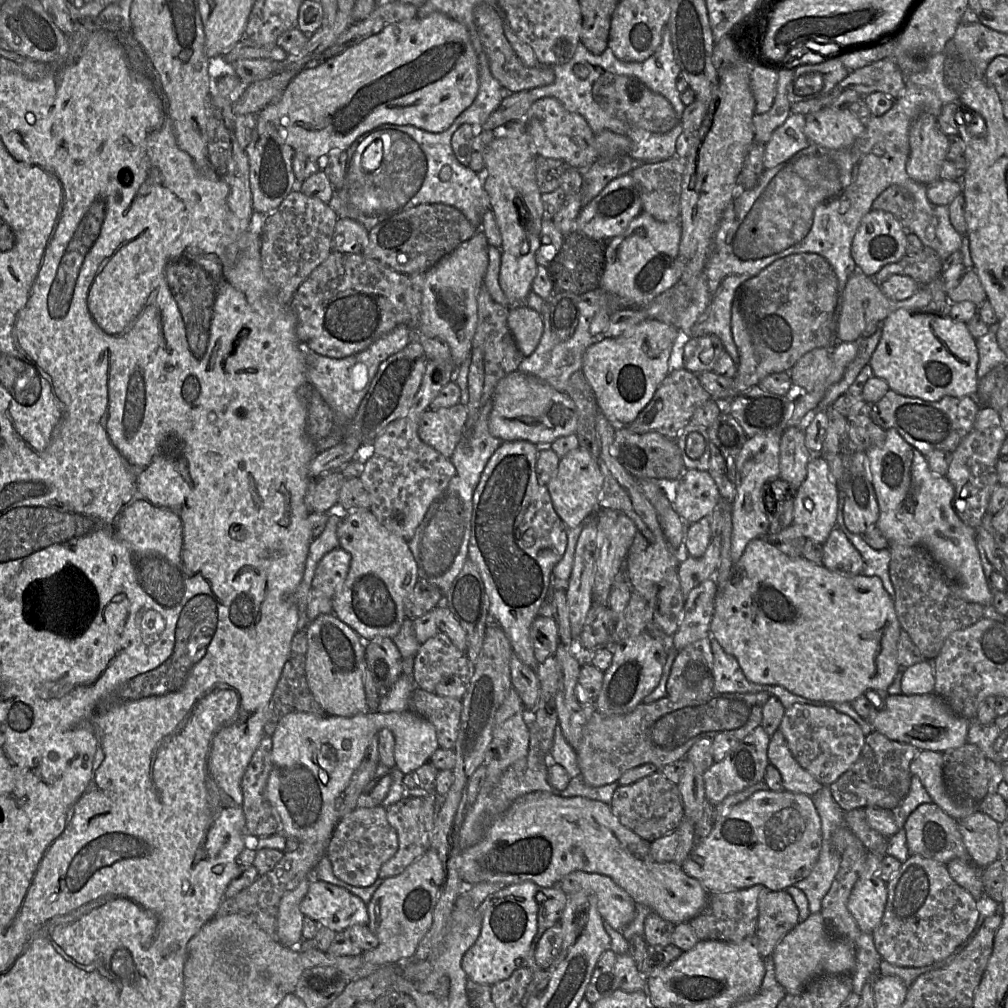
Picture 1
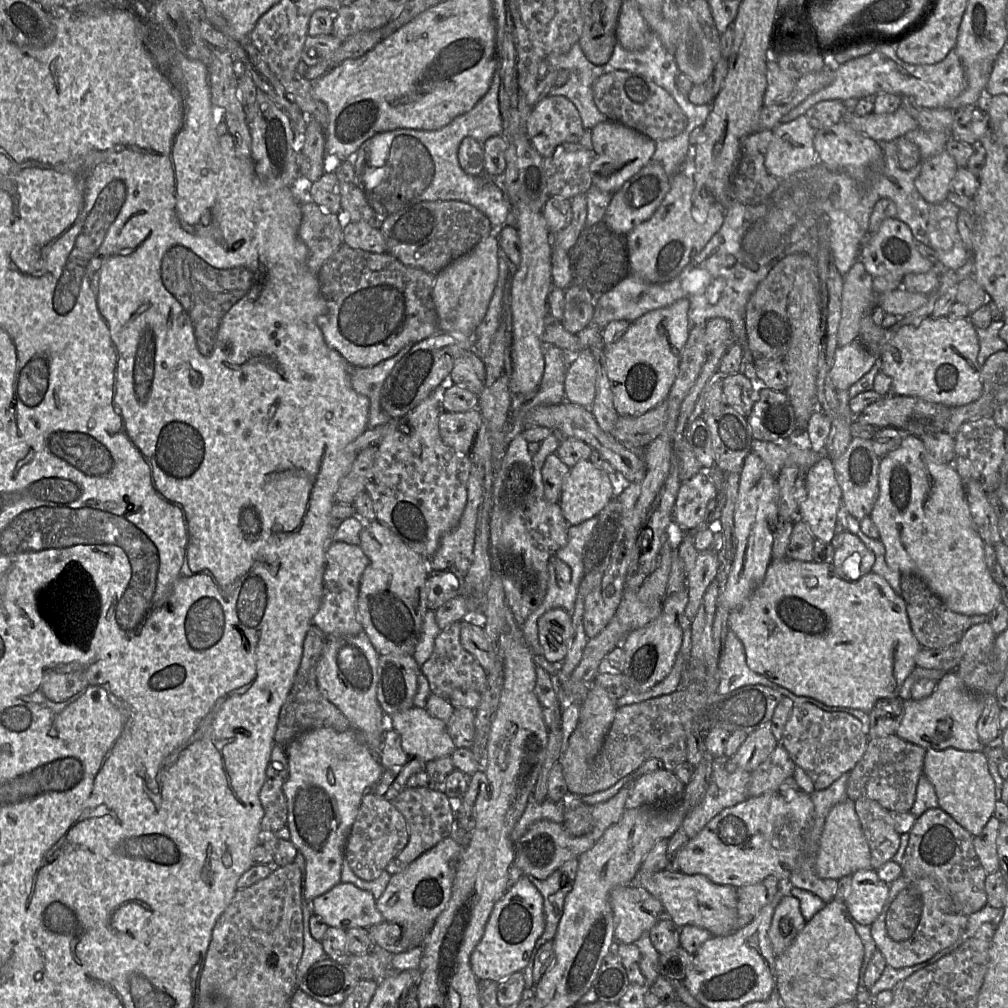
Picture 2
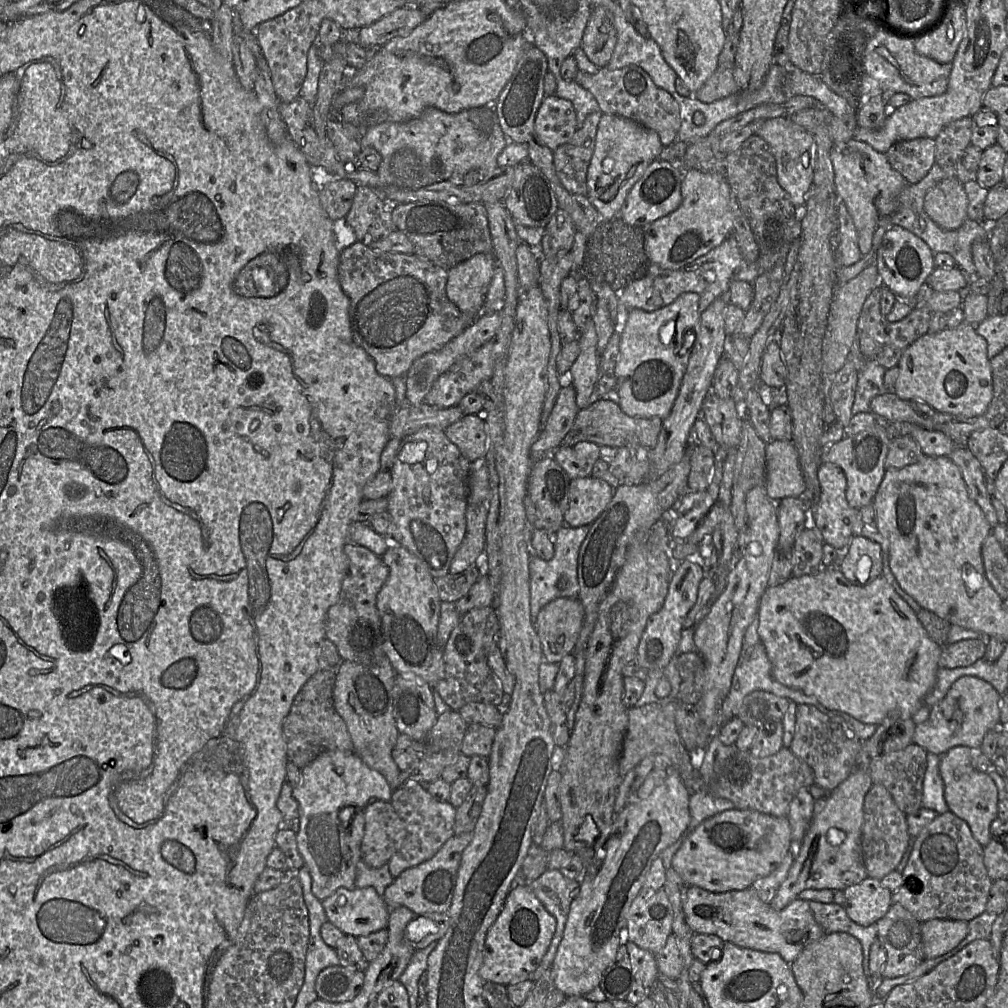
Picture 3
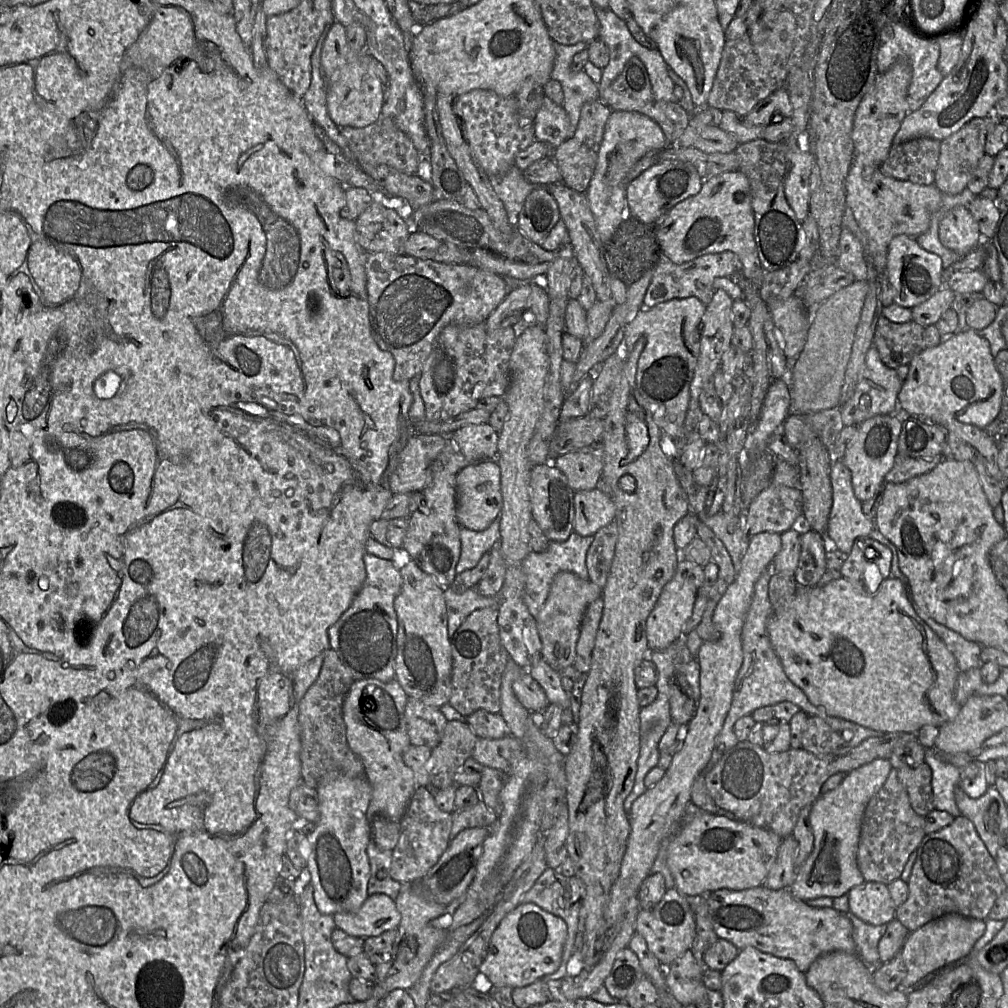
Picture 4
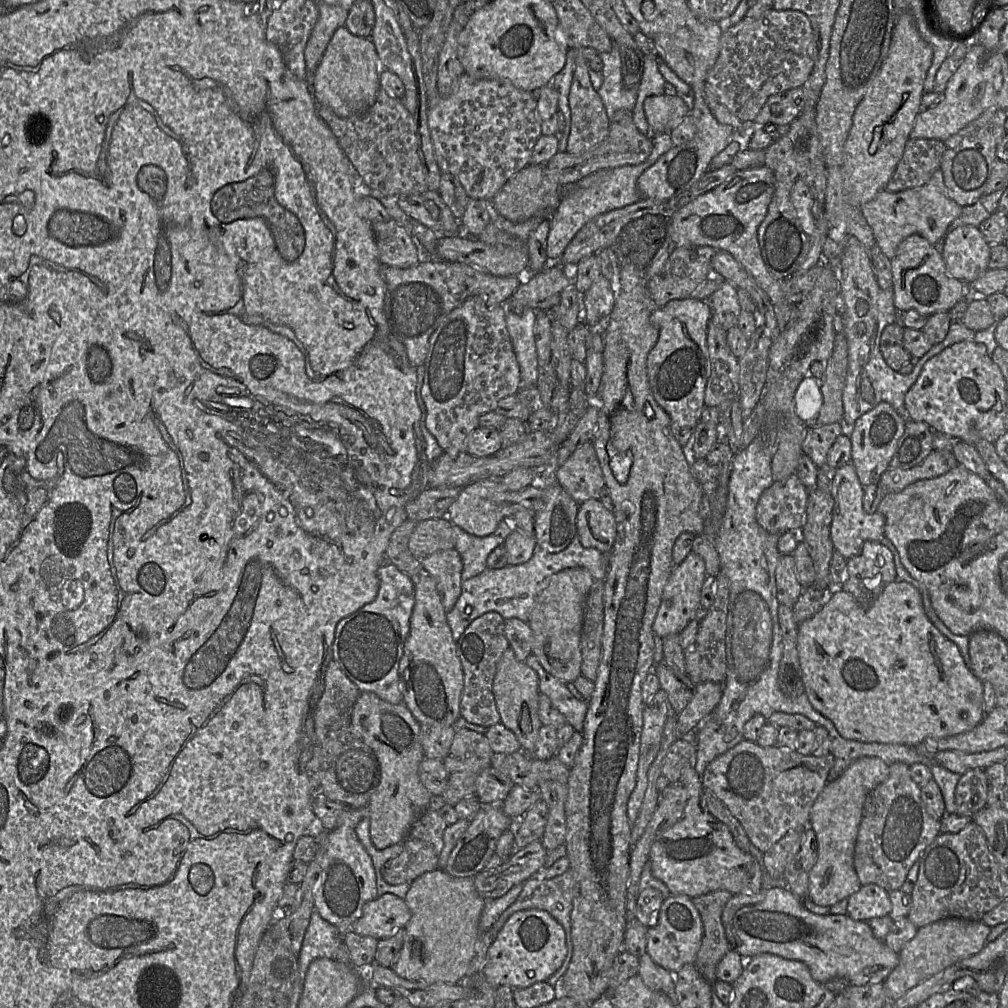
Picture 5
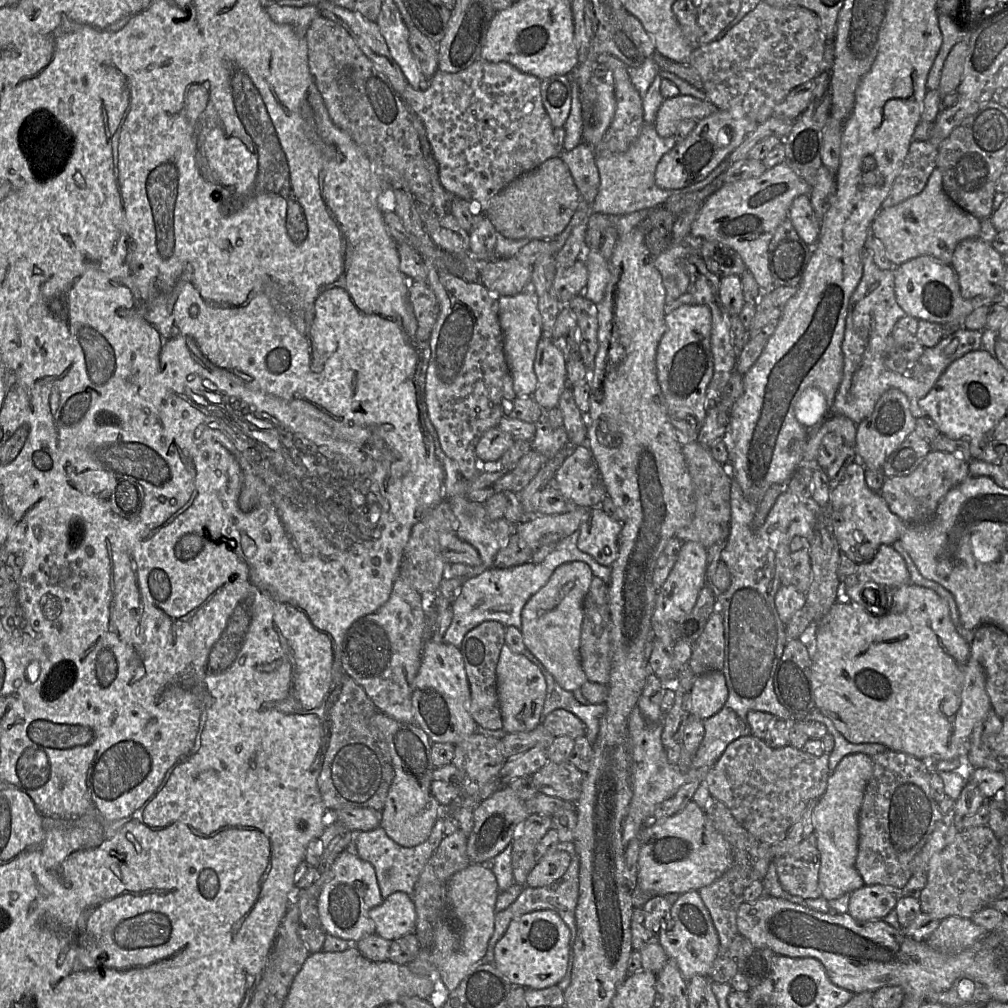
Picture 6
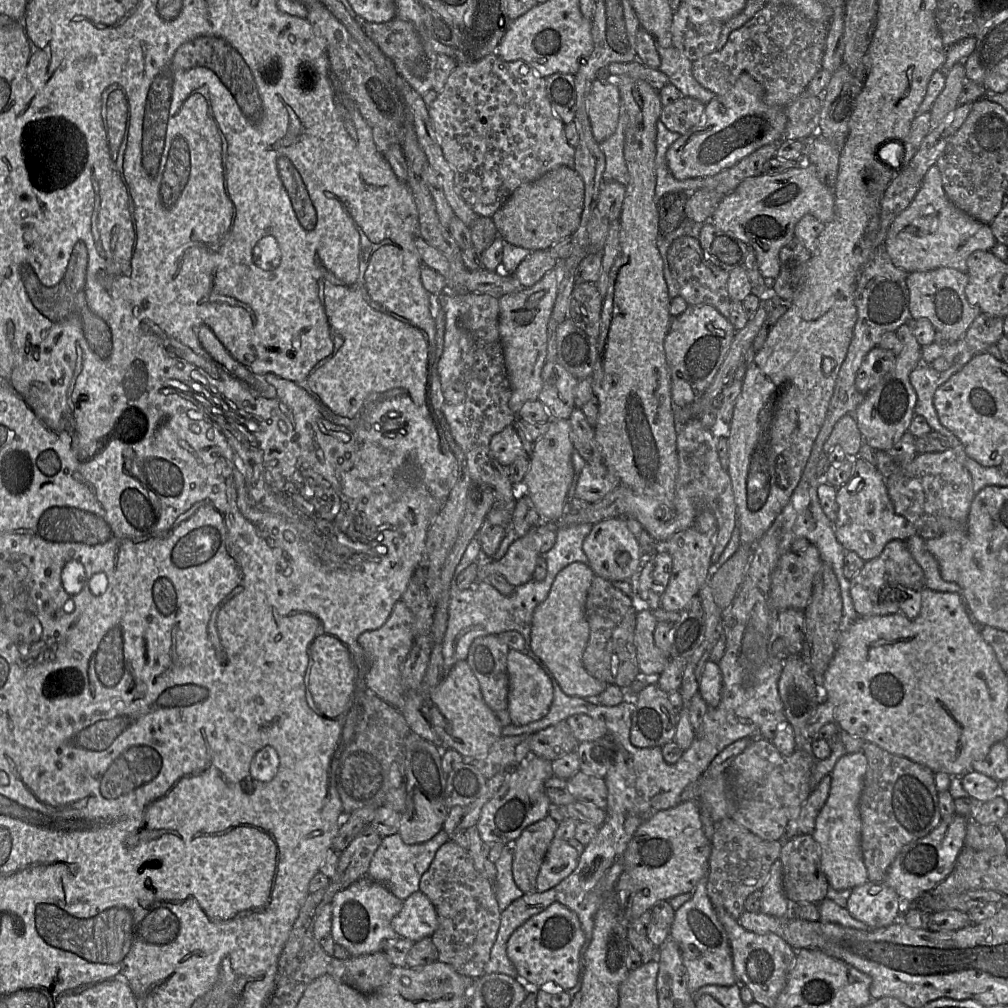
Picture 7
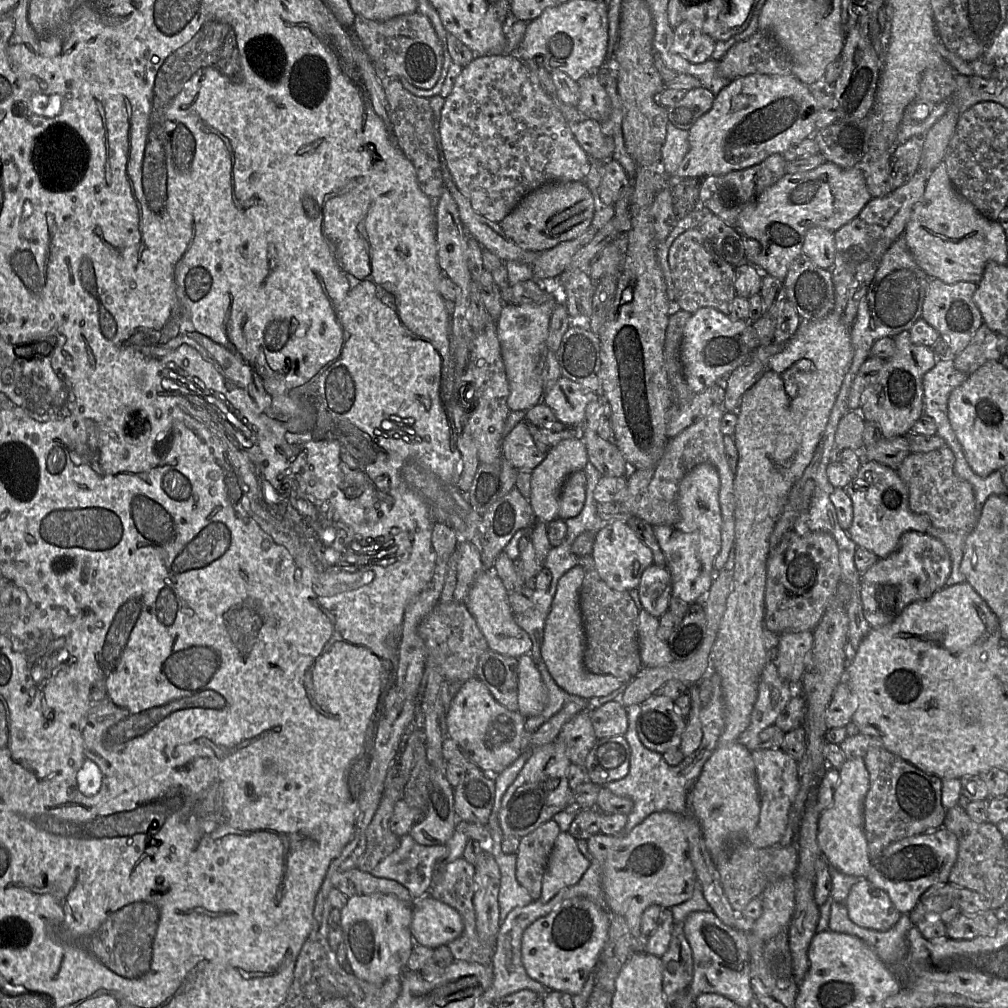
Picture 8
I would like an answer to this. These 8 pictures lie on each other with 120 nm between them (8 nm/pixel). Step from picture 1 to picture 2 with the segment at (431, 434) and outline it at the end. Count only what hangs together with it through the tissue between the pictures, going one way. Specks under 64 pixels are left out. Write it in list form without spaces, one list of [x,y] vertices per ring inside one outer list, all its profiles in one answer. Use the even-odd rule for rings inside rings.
[[[478,408],[465,412],[441,412],[439,432],[443,442],[458,454],[468,456],[483,422]]]

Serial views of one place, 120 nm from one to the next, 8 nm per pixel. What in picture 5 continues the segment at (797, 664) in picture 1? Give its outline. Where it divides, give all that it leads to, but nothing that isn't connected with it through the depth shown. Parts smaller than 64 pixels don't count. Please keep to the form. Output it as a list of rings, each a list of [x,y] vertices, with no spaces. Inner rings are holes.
[[[896,579],[876,592],[874,601],[867,607],[862,606],[850,593],[830,588],[827,603],[809,620],[798,626],[797,650],[805,694],[812,707],[829,719],[839,734],[848,740],[900,744],[915,747],[927,737],[945,739],[975,728],[983,719],[983,682],[978,679],[965,663],[958,646],[944,636],[925,613],[922,596],[912,584]]]

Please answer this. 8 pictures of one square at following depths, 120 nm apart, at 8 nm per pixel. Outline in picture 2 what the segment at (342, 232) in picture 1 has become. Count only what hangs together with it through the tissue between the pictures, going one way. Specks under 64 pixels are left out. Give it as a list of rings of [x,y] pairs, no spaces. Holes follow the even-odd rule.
[[[349,222],[343,229],[343,245],[372,253],[387,252],[380,228],[368,222]]]

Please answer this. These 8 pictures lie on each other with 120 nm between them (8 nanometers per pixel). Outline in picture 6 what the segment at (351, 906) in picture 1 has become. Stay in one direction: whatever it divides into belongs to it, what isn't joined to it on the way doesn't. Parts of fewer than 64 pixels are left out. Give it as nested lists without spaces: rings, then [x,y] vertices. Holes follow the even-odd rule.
[[[396,892],[384,898],[379,906],[369,911],[375,923],[375,934],[393,941],[416,931],[417,913],[410,895]]]

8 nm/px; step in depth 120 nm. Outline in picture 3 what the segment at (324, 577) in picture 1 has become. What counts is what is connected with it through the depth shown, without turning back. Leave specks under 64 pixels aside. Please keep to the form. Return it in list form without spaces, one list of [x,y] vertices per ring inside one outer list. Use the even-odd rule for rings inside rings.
[[[348,541],[344,545],[344,552],[348,557],[349,568],[341,586],[338,601],[329,608],[326,615],[326,637],[336,646],[340,657],[344,661],[353,661],[364,665],[371,665],[377,656],[382,656],[383,635],[382,622],[377,609],[377,596],[389,576],[389,568],[382,558],[366,547]]]

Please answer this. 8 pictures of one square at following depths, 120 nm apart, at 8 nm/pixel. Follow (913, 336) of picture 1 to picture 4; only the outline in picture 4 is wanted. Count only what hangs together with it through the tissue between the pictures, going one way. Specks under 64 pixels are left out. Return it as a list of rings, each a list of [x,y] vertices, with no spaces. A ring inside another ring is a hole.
[[[968,328],[954,332],[937,346],[924,348],[908,364],[909,371],[898,394],[898,402],[924,423],[945,426],[951,420],[984,429],[998,415],[1003,382],[991,355],[988,340]]]

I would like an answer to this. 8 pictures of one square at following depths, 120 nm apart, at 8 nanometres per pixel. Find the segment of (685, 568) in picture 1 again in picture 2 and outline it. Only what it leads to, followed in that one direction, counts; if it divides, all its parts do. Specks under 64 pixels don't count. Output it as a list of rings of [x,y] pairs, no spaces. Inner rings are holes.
[[[713,549],[698,553],[695,567],[686,574],[686,590],[689,601],[685,609],[687,621],[692,622],[697,615],[709,585],[715,580],[719,567],[718,554]]]

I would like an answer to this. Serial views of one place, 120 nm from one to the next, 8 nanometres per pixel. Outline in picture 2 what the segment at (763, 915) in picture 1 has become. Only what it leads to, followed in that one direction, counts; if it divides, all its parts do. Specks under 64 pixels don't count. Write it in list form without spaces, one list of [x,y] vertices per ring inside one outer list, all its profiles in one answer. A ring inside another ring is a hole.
[[[792,895],[783,896],[775,909],[768,930],[768,940],[776,956],[787,950],[806,922],[799,900]]]

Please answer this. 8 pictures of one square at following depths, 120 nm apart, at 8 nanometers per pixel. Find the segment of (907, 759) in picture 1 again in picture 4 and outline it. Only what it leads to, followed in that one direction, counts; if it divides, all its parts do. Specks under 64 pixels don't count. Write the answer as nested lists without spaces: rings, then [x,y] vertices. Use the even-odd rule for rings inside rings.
[[[924,762],[917,768],[901,767],[897,771],[914,811],[924,817],[934,810],[932,770],[929,765]]]

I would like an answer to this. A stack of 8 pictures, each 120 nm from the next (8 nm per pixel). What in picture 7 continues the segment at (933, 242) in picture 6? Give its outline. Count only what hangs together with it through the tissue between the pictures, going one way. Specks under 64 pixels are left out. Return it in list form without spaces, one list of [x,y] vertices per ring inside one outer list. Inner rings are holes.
[[[933,165],[909,206],[891,223],[884,246],[892,263],[907,273],[946,267],[966,274],[968,256],[974,251],[991,251],[996,242],[989,224],[974,219],[948,199],[939,168]]]

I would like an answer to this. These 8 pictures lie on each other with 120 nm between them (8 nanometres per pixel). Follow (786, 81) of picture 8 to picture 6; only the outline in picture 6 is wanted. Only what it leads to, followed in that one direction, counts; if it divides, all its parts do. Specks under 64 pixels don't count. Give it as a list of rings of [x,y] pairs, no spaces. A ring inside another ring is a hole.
[[[717,110],[715,113],[697,121],[692,132],[677,143],[660,159],[655,170],[655,183],[666,190],[682,189],[705,179],[730,153],[738,147],[748,134],[753,133],[759,124],[746,117],[742,111]]]

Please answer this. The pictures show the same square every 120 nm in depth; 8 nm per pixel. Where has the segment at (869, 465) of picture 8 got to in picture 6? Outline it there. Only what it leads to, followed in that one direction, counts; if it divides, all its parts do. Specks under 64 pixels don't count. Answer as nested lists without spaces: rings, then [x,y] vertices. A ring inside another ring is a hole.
[[[860,458],[846,469],[838,483],[832,483],[829,512],[833,533],[841,553],[856,564],[870,562],[882,544],[892,545],[899,541],[907,524],[891,512],[880,493],[871,491],[865,480],[865,468]]]

